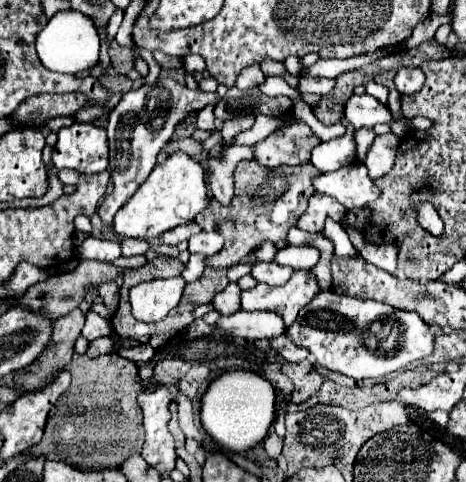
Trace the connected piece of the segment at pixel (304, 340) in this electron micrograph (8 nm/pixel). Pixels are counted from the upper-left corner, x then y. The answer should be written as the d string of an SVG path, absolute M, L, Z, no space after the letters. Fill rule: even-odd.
M330 290L318 292L312 302L300 310L296 322L286 328L284 336L296 346L306 348L316 364L356 380L392 374L416 360L430 356L434 344L428 324L418 314L402 312L376 300L340 296ZM374 320L376 330L372 330Z

